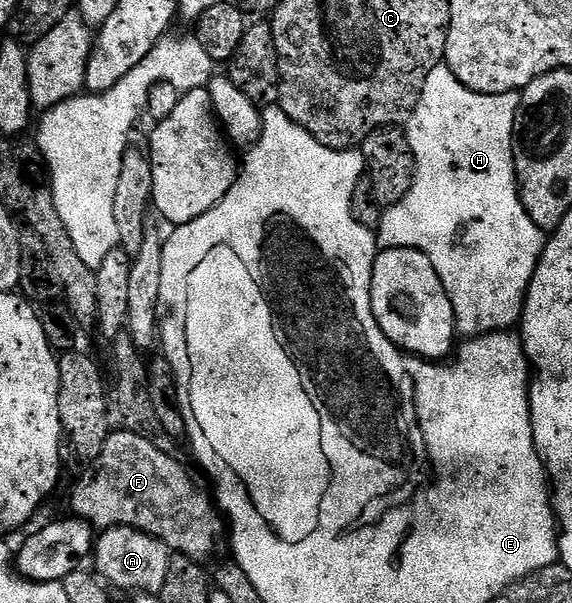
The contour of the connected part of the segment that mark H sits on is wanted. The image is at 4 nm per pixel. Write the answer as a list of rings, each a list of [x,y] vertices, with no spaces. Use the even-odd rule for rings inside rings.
[[[441,63],[438,67],[434,67],[434,71],[430,71],[422,95],[418,99],[416,110],[406,122],[406,132],[416,160],[414,183],[410,187],[406,199],[402,199],[397,205],[387,206],[381,212],[384,214],[380,217],[380,226],[375,226],[374,229],[376,244],[380,249],[417,249],[422,251],[422,255],[426,255],[426,259],[430,259],[430,263],[434,263],[434,271],[438,271],[438,279],[442,279],[442,287],[446,287],[446,295],[450,295],[450,303],[454,307],[457,334],[464,339],[483,337],[486,333],[508,331],[519,326],[524,315],[524,297],[528,294],[532,276],[540,262],[540,256],[544,254],[545,230],[539,229],[534,223],[534,219],[530,219],[530,215],[524,210],[524,205],[520,202],[520,187],[516,183],[516,168],[512,154],[512,132],[514,131],[516,108],[519,106],[519,92],[486,95],[478,91],[470,91],[470,87],[463,85],[448,70],[447,64]]]

